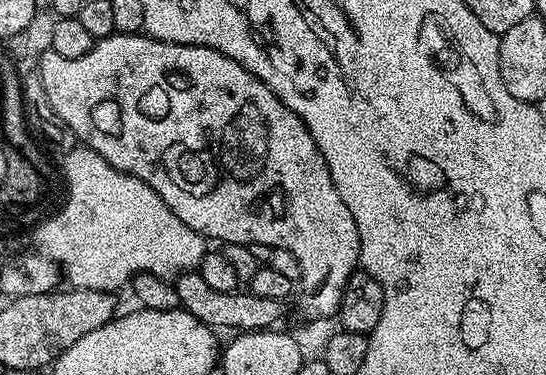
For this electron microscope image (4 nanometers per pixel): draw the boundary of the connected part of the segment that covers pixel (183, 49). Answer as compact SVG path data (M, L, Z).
M113 34L107 36L105 40L97 40L93 43L90 54L86 54L77 60L62 58L62 54L54 54L50 50L40 56L38 71L45 86L46 95L50 104L56 111L57 118L64 123L69 133L75 135L77 141L83 142L87 147L93 148L100 157L110 166L114 166L120 172L127 172L144 180L153 188L170 206L170 210L190 230L199 232L205 238L220 240L224 244L265 244L274 246L282 250L290 250L294 258L298 260L300 267L300 278L298 281L298 295L295 297L296 304L300 307L300 312L310 319L316 320L319 316L337 315L342 290L346 282L352 277L353 272L357 271L360 263L360 239L358 238L358 226L354 226L354 214L346 210L346 202L338 198L338 190L330 178L330 170L314 142L310 138L310 130L290 110L279 98L265 86L250 70L246 70L238 62L226 58L213 48L204 48L200 44L168 44L165 40L154 40L147 34L137 34L134 36L122 36Z

